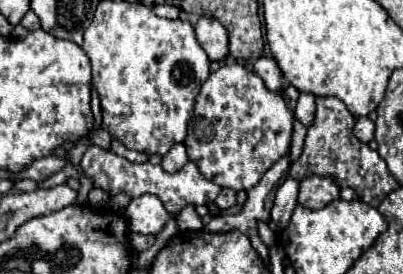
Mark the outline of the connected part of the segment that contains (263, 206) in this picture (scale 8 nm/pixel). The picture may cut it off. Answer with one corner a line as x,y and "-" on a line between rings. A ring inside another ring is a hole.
289,156
277,160
273,164
273,168
267,170
265,178
261,178
261,182
253,190
247,192
247,202
243,204
241,212
217,216
205,226
205,230
215,232
215,234
239,230
249,236
253,248
259,252
261,258
269,258
267,246
263,246
263,242
259,240
257,224
271,220
275,192
277,192
279,184
283,184
287,180
287,176
289,176

